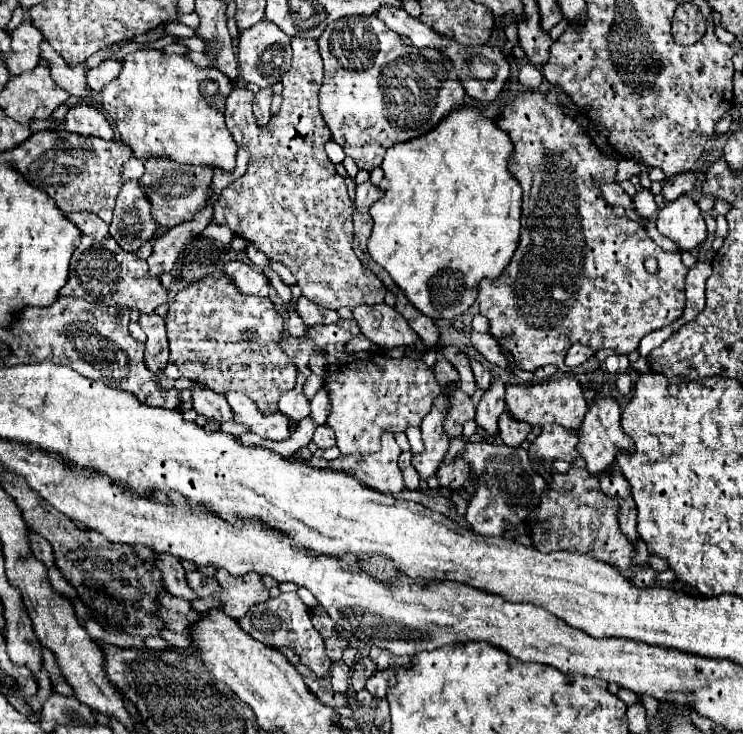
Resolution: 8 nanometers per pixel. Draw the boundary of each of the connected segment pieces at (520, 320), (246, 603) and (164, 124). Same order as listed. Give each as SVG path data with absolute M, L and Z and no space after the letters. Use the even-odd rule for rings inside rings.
M526 90L518 94L496 118L496 126L504 130L514 144L508 170L518 180L524 194L522 234L506 270L494 280L480 282L478 300L480 314L486 316L490 324L490 336L510 352L514 364L528 372L546 364L556 364L568 374L588 374L600 368L594 356L576 370L564 364L566 350L572 344L580 342L594 352L612 348L618 354L630 354L646 334L678 320L686 304L684 278L688 268L682 264L678 252L664 252L656 246L644 226L614 216L612 206L600 194L600 186L604 182L614 182L616 162L604 156L588 134L572 118L564 116L560 106L550 104L542 92ZM646 256L656 256L658 274L652 276L646 272Z
M218 572L216 578L220 580L220 596L224 598L218 602L216 608L232 616L234 620L240 620L254 604L266 602L270 598L270 592L262 584L262 578L254 576L254 572L250 576L240 578L228 576L226 572Z
M142 50L126 56L120 76L102 90L100 102L106 116L116 124L120 140L130 146L136 158L170 158L178 164L232 170L238 146L224 124L224 102L230 90L230 80L216 68L200 70L184 56L164 56L160 50Z

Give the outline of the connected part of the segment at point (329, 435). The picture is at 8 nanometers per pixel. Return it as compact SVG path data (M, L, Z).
M326 424L316 426L316 432L314 432L314 438L312 438L312 440L314 440L316 446L322 448L322 450L326 450L326 448L330 448L330 446L336 444L336 440L334 440L334 430L332 430L330 426L326 426Z

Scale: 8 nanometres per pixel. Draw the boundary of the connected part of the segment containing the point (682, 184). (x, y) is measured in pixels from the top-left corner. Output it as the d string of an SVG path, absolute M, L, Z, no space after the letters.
M684 172L684 174L672 176L672 178L668 178L668 180L664 182L664 186L662 186L662 196L664 196L668 202L672 202L672 200L676 200L676 198L682 196L682 194L692 192L694 184L696 184L696 172Z

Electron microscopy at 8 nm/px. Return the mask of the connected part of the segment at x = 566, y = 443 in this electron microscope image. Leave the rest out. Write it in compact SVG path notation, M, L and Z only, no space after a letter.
M548 424L542 428L542 434L532 442L528 454L530 458L574 462L580 456L576 444L578 444L576 432L570 432L556 424Z

